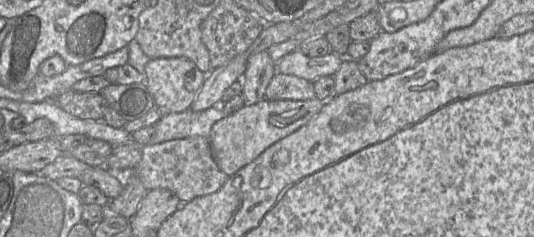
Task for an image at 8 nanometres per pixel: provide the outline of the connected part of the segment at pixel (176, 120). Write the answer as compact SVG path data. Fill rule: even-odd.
M220 105L202 111L193 111L189 108L182 112L164 113L153 125L155 134L149 144L192 136L209 138L213 125L224 117L227 116Z

